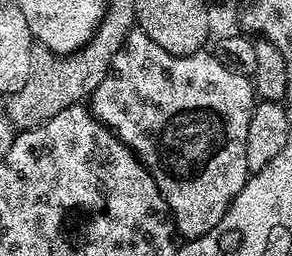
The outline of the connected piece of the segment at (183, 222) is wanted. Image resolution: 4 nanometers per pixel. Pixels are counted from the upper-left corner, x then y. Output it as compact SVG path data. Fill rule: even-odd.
M139 27L134 28L127 35L126 41L122 43L121 50L114 55L109 73L102 79L102 83L99 83L90 98L90 108L95 113L96 118L103 125L108 126L119 137L123 145L131 147L133 153L140 158L141 163L150 166L152 177L158 183L158 191L162 191L169 209L172 210L172 217L176 220L177 234L184 239L201 237L209 233L214 227L218 227L222 215L226 215L226 211L234 203L234 199L240 194L245 183L248 182L250 170L246 163L246 131L250 131L252 111L257 104L258 98L251 80L230 67L223 66L211 52L201 51L185 57L170 55L170 51L162 51L162 47L158 47L158 43L154 43L154 39L150 39L150 35L146 35Z

